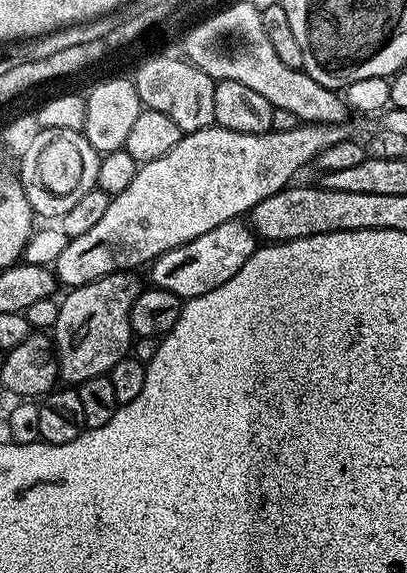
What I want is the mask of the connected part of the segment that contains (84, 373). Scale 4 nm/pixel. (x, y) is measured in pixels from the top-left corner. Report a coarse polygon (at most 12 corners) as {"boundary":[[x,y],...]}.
{"boundary":[[130,271],[73,286],[52,330],[77,387],[131,352]]}

